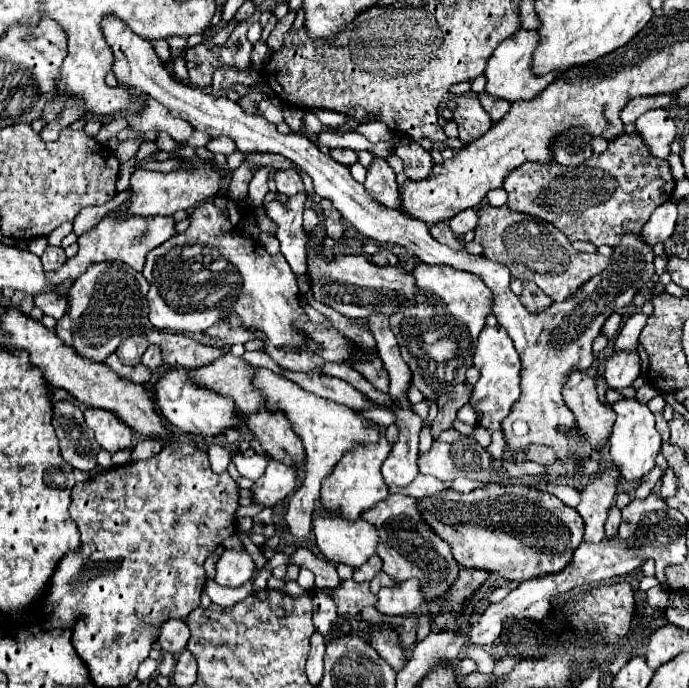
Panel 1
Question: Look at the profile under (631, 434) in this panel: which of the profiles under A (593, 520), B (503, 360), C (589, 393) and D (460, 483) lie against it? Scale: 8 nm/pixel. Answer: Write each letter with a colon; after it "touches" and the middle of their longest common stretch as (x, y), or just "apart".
A: touches (617, 466)
B: apart
C: touches (613, 423)
D: apart

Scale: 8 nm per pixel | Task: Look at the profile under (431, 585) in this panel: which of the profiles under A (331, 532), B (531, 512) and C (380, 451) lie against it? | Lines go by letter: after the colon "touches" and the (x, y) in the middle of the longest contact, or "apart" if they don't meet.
A: touches (376, 532)
B: touches (435, 534)
C: touches (373, 505)

